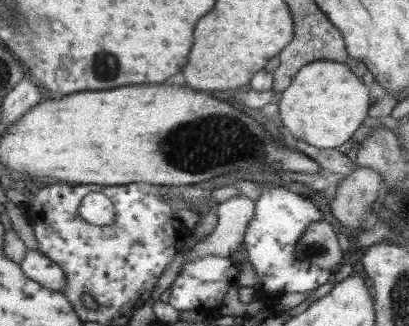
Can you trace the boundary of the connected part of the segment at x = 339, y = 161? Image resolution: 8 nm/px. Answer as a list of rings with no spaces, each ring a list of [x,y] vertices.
[[[290,135],[284,137],[283,142],[289,148],[302,152],[318,162],[325,172],[334,172],[335,174],[341,174],[341,176],[347,176],[353,172],[354,168],[357,168],[357,165],[353,164],[345,153],[341,153],[339,148],[317,148]]]

